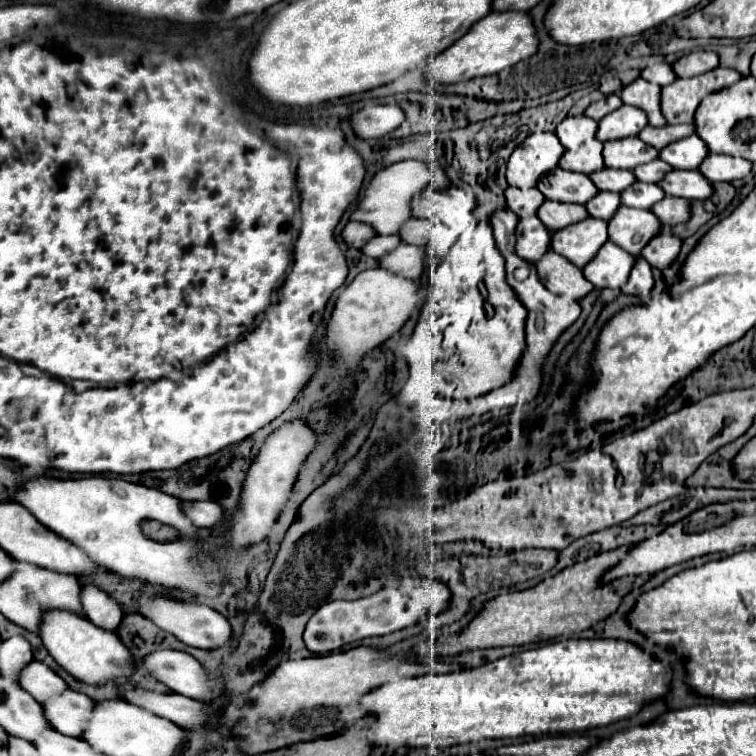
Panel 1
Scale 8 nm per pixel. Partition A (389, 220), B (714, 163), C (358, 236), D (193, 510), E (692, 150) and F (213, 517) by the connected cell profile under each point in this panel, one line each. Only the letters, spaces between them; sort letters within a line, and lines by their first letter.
A
B
C
D F
E

